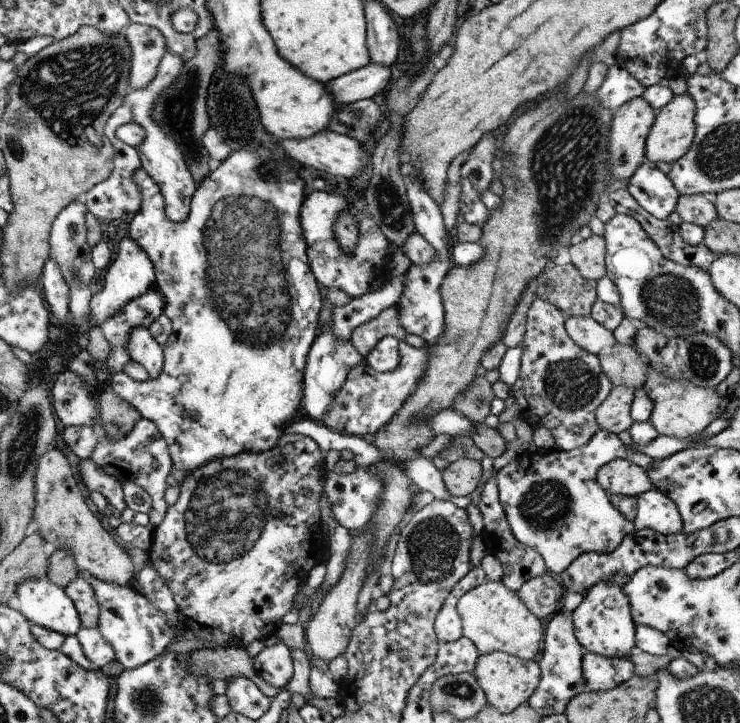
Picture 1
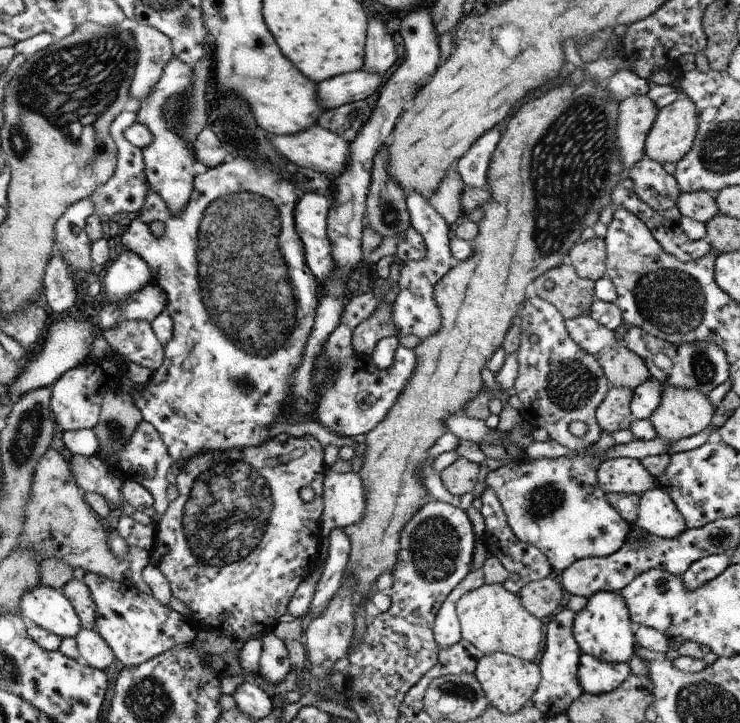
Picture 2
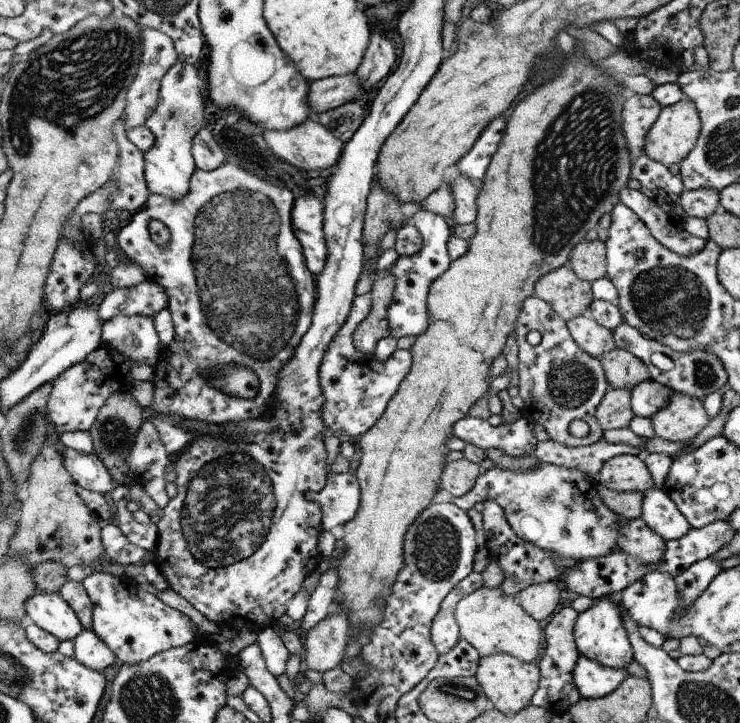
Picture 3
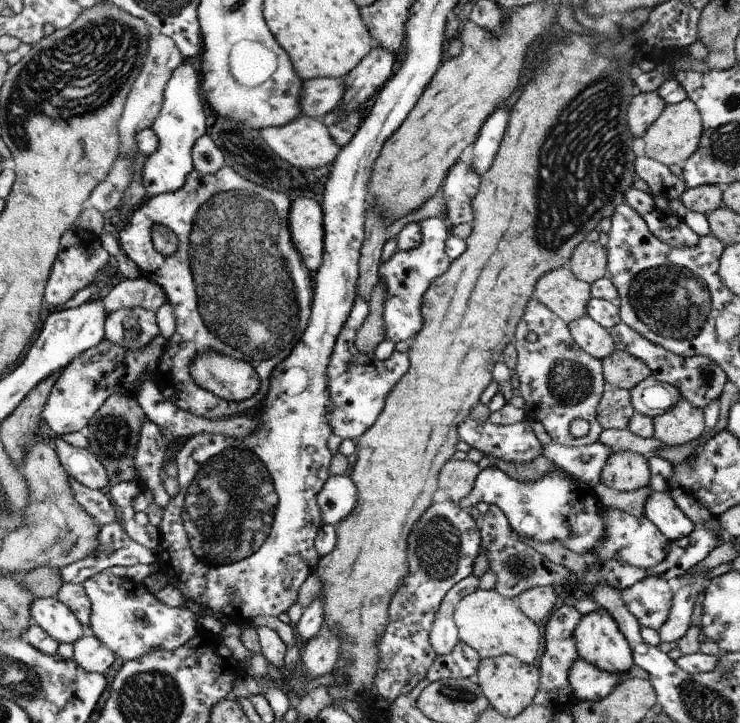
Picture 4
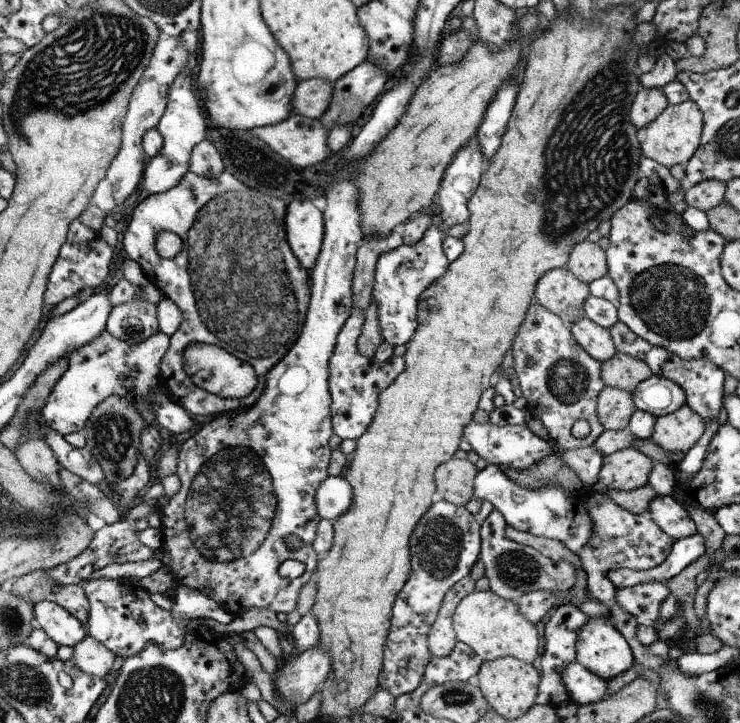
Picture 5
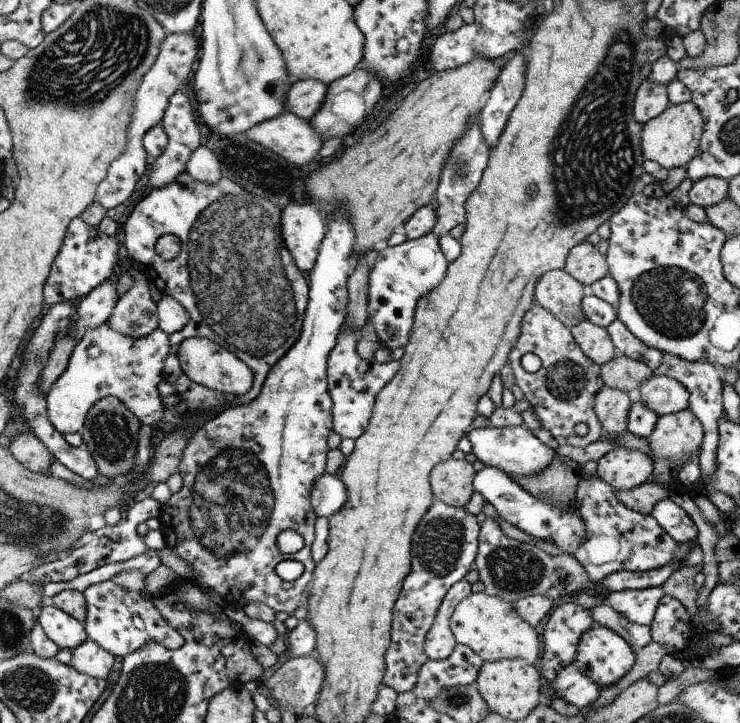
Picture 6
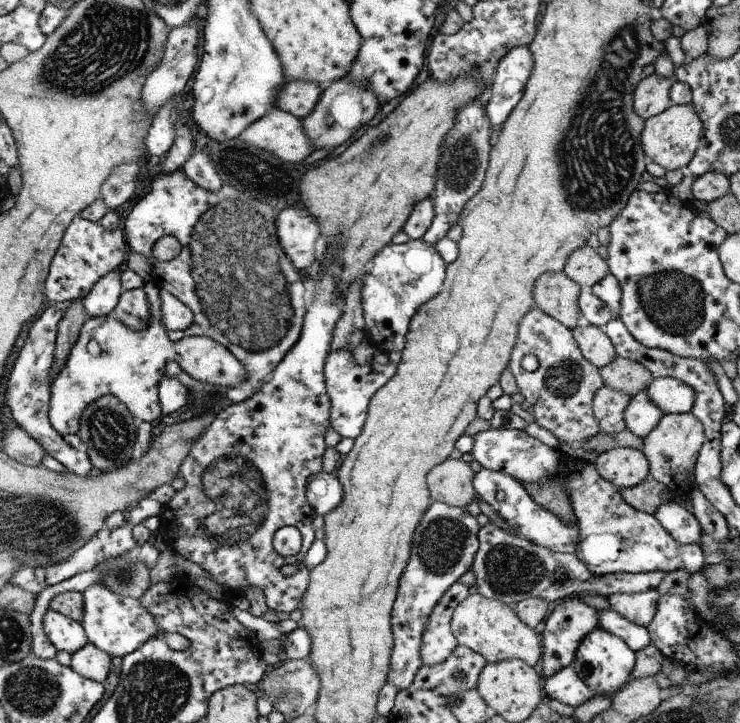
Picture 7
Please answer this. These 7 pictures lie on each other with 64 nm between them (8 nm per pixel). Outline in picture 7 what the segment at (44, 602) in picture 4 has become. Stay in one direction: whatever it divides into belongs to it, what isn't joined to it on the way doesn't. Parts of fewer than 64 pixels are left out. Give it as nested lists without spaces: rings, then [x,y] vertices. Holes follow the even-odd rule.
[[[52,609],[45,614],[44,629],[58,651],[66,651],[73,655],[89,644],[89,637],[81,622]]]

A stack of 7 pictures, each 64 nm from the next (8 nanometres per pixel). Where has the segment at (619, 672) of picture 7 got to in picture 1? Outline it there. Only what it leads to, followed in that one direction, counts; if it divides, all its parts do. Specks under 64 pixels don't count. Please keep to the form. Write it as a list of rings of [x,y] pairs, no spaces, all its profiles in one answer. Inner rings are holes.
[[[598,583],[583,596],[582,604],[571,612],[573,631],[584,651],[606,658],[630,657],[636,651],[635,628],[629,597],[614,583]]]

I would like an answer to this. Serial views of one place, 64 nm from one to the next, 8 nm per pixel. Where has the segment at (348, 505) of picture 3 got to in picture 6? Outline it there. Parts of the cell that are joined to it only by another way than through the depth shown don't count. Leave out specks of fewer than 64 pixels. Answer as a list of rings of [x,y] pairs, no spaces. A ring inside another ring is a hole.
[[[325,473],[314,482],[310,501],[318,517],[328,518],[330,514],[336,514],[342,508],[344,500],[346,500],[346,486],[342,484],[338,475]]]

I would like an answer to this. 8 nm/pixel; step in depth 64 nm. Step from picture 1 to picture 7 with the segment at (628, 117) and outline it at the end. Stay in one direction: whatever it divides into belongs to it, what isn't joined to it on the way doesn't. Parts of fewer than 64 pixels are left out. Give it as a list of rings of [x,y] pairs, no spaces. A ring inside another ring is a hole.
[[[656,72],[642,79],[634,90],[636,114],[646,120],[666,110],[666,107],[672,104],[669,94],[675,82],[675,74],[670,77],[661,77]]]

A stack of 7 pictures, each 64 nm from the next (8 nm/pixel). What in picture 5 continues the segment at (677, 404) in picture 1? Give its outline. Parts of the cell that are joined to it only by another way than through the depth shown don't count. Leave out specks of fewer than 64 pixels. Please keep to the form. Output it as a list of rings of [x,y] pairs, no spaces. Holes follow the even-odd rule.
[[[682,404],[676,412],[655,419],[650,440],[666,452],[688,453],[706,430],[704,418],[688,404]]]

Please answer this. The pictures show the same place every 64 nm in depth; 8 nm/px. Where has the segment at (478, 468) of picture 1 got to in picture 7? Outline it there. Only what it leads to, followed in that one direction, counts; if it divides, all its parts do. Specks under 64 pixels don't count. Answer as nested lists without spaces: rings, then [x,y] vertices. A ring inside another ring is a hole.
[[[446,459],[427,474],[432,501],[440,501],[451,507],[467,508],[477,494],[473,487],[474,472],[469,460]]]

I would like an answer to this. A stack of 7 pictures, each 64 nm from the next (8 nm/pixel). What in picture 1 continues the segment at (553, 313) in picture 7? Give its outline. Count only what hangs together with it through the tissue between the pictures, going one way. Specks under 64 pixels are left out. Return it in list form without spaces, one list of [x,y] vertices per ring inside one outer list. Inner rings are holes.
[[[572,264],[556,265],[548,272],[538,275],[532,284],[536,290],[536,296],[558,307],[567,317],[591,316],[591,308],[597,299],[597,281],[585,279],[579,270]]]

